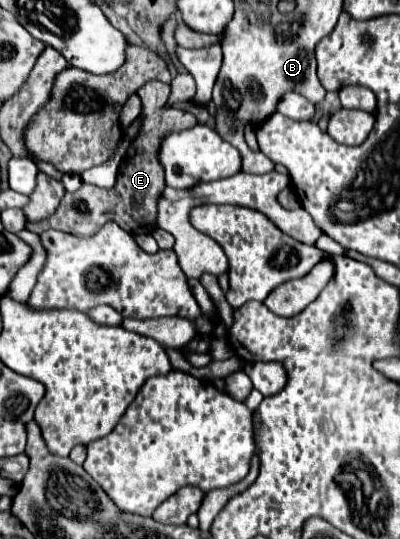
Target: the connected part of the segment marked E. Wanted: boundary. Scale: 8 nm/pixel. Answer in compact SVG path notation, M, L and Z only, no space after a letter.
M158 80L146 82L138 92L138 96L142 101L142 112L140 114L140 130L138 136L132 140L126 156L120 162L118 168L118 190L106 190L106 188L98 188L92 184L84 184L80 190L72 192L72 194L64 194L64 198L60 200L60 212L54 212L52 216L48 216L48 226L54 230L64 230L68 234L74 236L82 236L88 238L92 234L96 234L106 222L118 222L120 228L124 228L130 234L148 234L154 230L154 220L156 220L156 202L160 198L160 192L164 190L164 170L160 168L160 162L156 160L156 152L160 146L160 140L164 134L172 132L172 130L180 130L180 128L188 128L192 124L196 124L198 120L184 110L178 108L168 108L168 94L170 94L170 86Z

